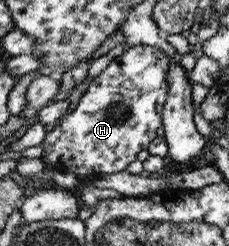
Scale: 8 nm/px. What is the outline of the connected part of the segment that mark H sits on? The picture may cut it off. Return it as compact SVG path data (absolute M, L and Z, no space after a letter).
M137 45L115 57L90 83L76 109L58 120L58 125L46 133L46 138L41 143L44 149L41 160L49 167L75 173L81 178L126 170L127 165L137 159L136 155L140 151L148 149L150 142L157 137L156 131L163 125L168 69L168 57L158 46Z

